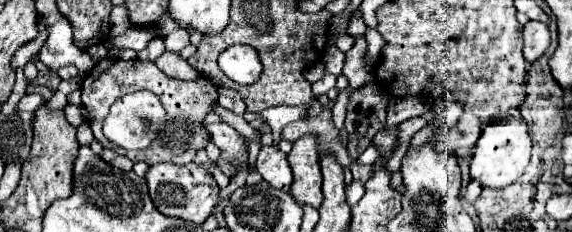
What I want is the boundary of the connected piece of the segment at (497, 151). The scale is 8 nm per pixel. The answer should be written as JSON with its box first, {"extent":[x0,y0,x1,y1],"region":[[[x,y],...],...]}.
{"extent":[469,120,531,190],"region":[[[509,120],[501,124],[489,124],[475,144],[469,172],[473,180],[481,182],[481,186],[497,190],[517,182],[523,176],[529,164],[529,158],[531,158],[531,138],[529,138],[525,122]]]}

